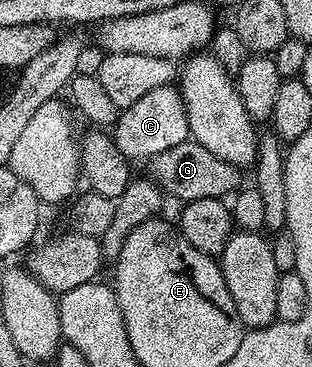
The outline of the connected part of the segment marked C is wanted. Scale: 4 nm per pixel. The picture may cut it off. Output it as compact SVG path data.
M170 84L156 86L156 90L148 90L144 98L119 111L118 119L112 125L112 139L120 154L130 162L149 162L155 156L164 154L164 150L172 150L172 146L180 146L180 142L189 140L190 127L181 91Z

